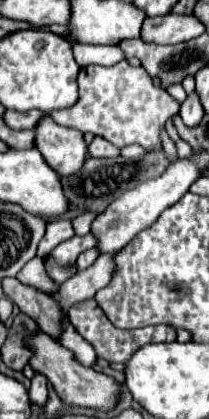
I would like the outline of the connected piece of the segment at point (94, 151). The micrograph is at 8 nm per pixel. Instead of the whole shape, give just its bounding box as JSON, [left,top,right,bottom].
[87,136,121,158]

